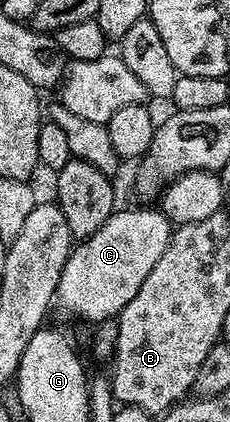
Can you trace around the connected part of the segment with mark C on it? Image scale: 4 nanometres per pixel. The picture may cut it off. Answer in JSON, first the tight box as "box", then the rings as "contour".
{"box":[55,209,171,323],"contour":[[[114,209],[113,214],[89,238],[78,241],[73,249],[69,251],[69,259],[59,276],[57,285],[57,297],[55,299],[56,309],[61,309],[69,318],[86,318],[89,322],[108,323],[116,319],[135,300],[135,292],[143,288],[143,280],[147,280],[151,268],[159,264],[159,256],[167,252],[167,244],[171,237],[171,223],[160,209],[153,210],[121,210]]]}

